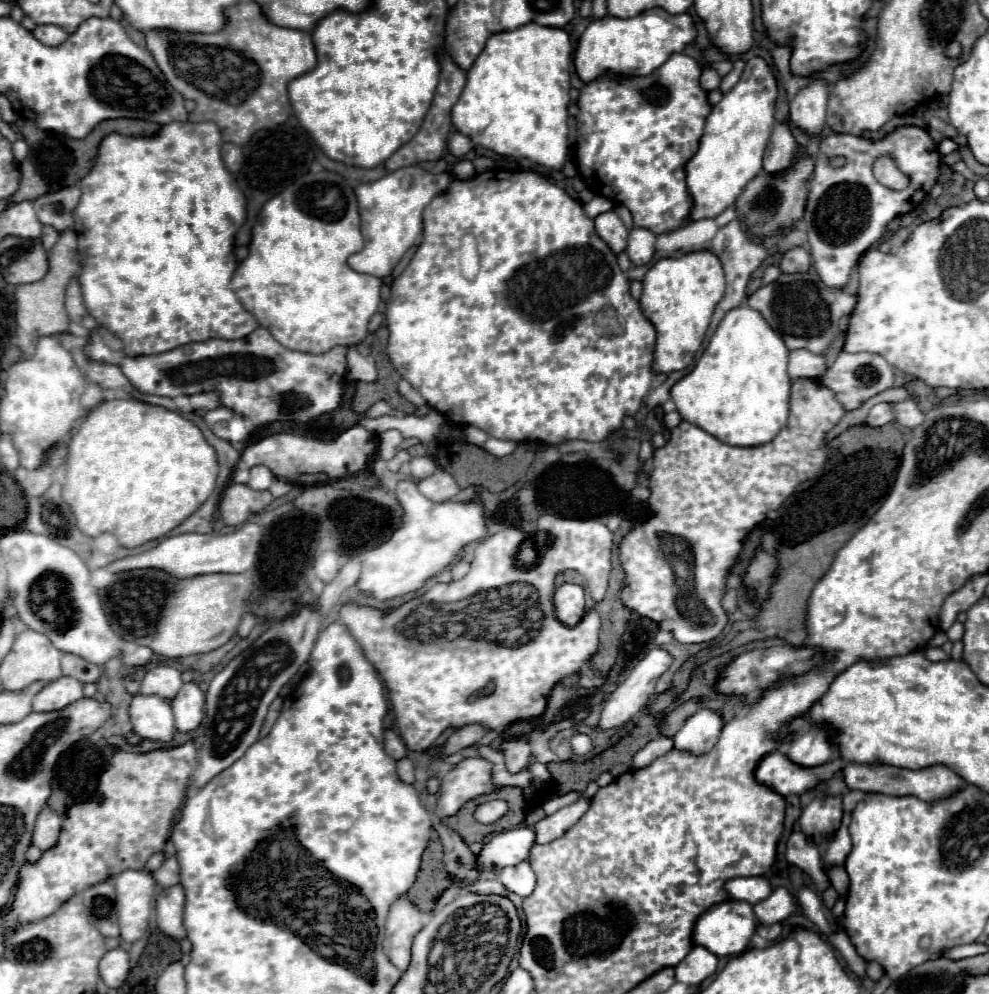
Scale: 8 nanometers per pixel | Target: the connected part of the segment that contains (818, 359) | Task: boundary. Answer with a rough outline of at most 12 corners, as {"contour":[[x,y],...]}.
{"contour":[[792,351],[792,379],[820,379],[826,371],[822,355]]}

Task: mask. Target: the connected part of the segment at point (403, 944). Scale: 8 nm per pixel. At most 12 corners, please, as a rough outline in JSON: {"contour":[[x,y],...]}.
{"contour":[[406,897],[386,919],[386,955],[406,971],[414,935],[424,927]]}

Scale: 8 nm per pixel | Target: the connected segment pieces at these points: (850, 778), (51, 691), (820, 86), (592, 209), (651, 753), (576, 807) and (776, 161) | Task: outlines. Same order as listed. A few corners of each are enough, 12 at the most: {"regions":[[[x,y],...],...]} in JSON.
{"regions":[[[846,763],[850,789],[936,801],[964,787],[946,765]],[[60,677],[40,689],[34,711],[60,711],[84,697],[82,683]],[[810,81],[790,101],[790,121],[810,135],[826,123],[828,81]],[[594,197],[584,205],[590,219],[614,209],[608,197]],[[660,735],[634,755],[634,769],[648,767],[674,745]],[[580,798],[534,827],[536,843],[562,837],[586,813]],[[786,121],[774,123],[764,171],[788,169],[796,141]]]}

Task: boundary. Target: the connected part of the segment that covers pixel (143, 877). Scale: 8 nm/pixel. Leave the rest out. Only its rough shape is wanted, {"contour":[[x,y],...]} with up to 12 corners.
{"contour":[[148,871],[112,879],[120,939],[138,941],[148,927],[156,881]]}

